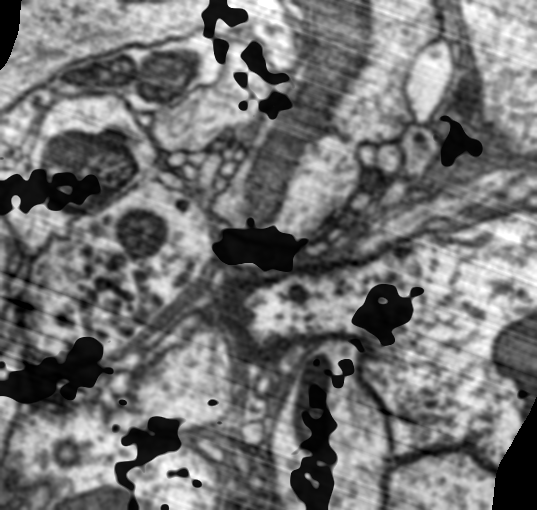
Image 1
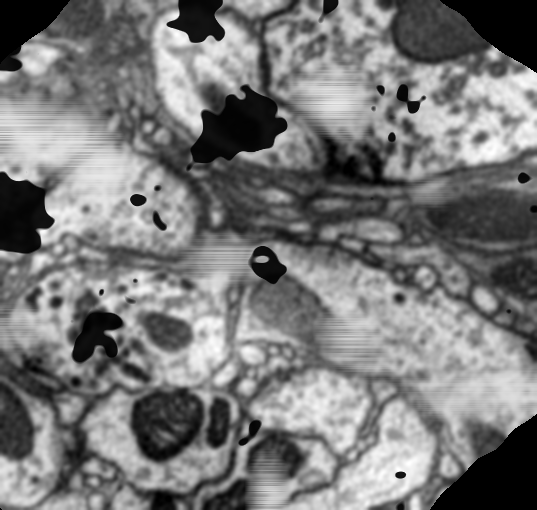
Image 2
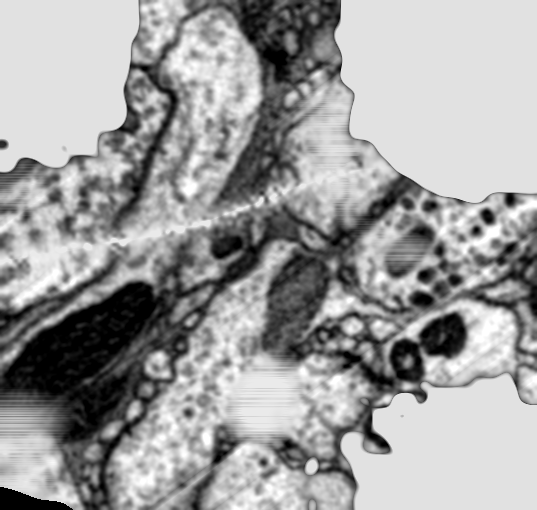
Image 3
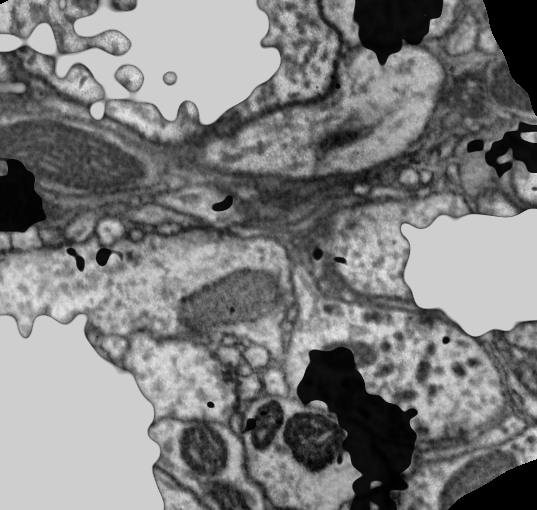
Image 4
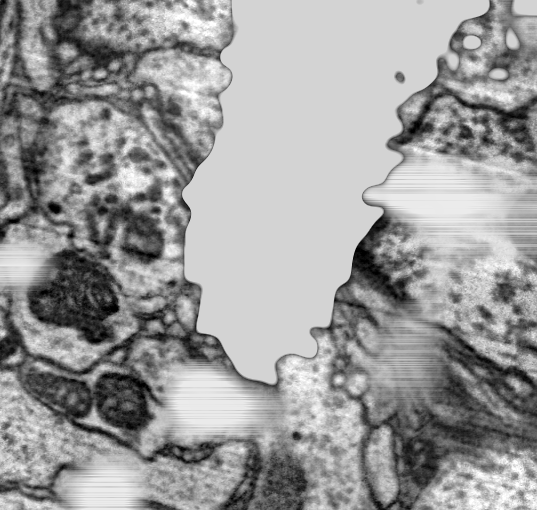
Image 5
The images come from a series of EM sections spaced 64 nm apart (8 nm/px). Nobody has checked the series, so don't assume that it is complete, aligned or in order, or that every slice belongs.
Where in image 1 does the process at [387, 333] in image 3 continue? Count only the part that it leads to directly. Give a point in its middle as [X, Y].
[175, 181]

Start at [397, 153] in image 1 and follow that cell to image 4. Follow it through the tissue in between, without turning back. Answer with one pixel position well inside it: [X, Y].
[108, 230]

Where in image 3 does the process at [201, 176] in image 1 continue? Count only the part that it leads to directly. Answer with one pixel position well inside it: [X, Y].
[352, 326]

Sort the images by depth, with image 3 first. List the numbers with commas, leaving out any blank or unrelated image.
3, 4, 2, 5, 1

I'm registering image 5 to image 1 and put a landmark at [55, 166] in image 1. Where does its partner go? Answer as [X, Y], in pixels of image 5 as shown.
[39, 290]

